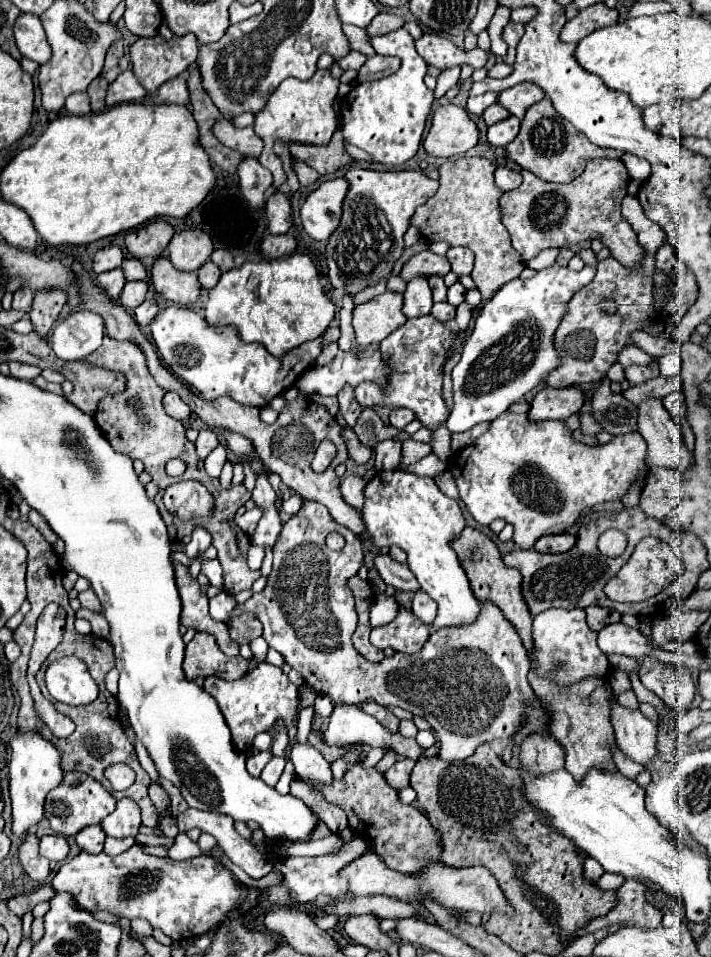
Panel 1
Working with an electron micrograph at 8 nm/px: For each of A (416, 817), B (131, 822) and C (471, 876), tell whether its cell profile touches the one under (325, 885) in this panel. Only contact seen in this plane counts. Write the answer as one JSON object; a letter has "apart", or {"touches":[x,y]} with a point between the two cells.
{"A":{"touches":[363,837]},"B":"apart","C":{"touches":[345,877]}}

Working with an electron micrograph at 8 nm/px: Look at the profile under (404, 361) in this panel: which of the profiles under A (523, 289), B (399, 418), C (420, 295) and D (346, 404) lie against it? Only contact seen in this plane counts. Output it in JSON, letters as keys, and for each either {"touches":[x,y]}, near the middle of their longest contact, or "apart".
{"A":{"touches":[448,416]},"B":{"touches":[409,409]},"C":{"touches":[419,316]},"D":{"touches":[356,399]}}

